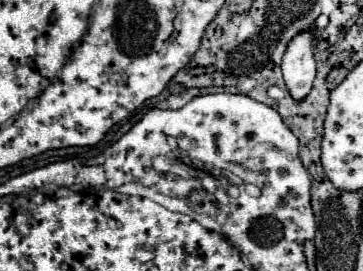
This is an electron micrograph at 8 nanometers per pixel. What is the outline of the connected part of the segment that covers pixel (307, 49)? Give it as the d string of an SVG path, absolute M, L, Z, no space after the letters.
M302 32L302 36L296 36L290 42L290 48L282 58L282 74L290 96L296 102L302 102L308 96L316 76L314 44L310 36L306 36L306 32Z

